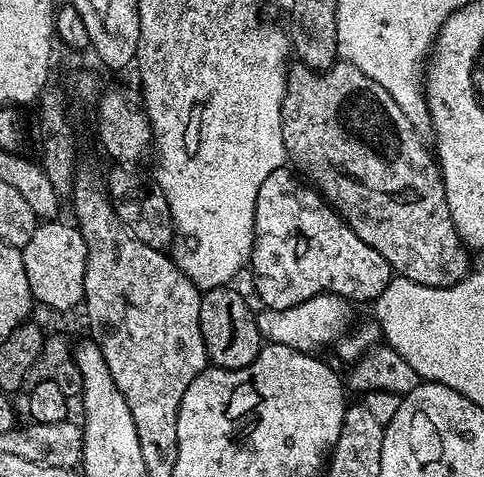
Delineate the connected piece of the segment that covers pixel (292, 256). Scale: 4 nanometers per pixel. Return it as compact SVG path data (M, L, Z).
M283 167L267 174L263 186L259 186L259 198L255 202L251 275L256 299L261 299L265 308L290 308L326 294L339 296L346 302L376 302L395 273L387 258L383 258L379 250L367 246L359 234L351 231L340 215L329 207L320 192L298 179L288 167Z

